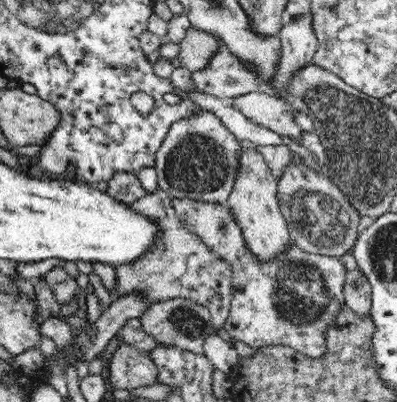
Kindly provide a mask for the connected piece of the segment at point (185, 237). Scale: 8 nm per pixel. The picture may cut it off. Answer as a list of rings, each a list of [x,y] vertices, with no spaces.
[[[159,190],[157,194],[147,194],[130,206],[160,224],[162,231],[156,243],[135,264],[117,266],[117,298],[129,292],[142,292],[150,302],[189,298],[206,306],[211,313],[214,327],[224,326],[230,313],[232,301],[233,267],[217,256],[203,241],[192,233],[177,218],[172,197]]]

